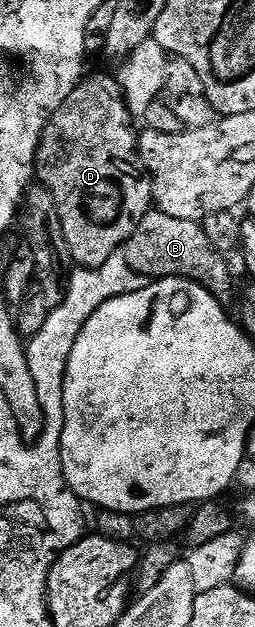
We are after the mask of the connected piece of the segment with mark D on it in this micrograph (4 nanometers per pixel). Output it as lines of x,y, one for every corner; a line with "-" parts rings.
114,74
90,75
80,79
73,93
65,97
65,105
53,113
35,154
35,175
38,182
53,193
67,242
66,254
70,262
80,268
105,265
105,261
122,248
133,229
137,229
137,225
141,225
143,218
153,209
151,174
139,156
139,135
135,131
137,123
126,105
122,87

